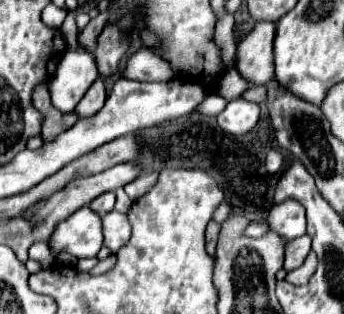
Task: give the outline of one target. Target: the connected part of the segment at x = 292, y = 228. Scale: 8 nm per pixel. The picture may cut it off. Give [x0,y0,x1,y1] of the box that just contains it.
[269,199,305,241]

